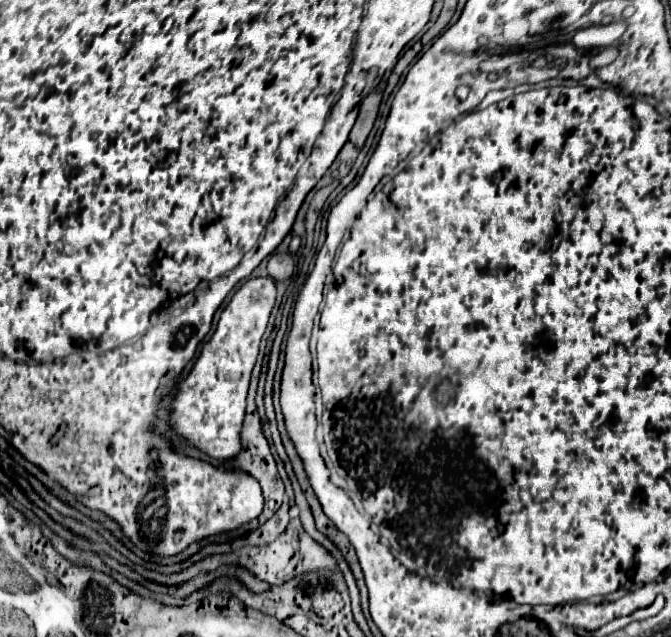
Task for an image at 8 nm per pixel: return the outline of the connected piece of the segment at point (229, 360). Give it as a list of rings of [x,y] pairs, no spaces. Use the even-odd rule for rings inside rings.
[[[269,276],[251,278],[235,292],[219,318],[215,334],[203,346],[201,356],[187,380],[181,382],[179,394],[173,402],[171,422],[175,430],[213,458],[233,458],[241,448],[239,432],[245,416],[249,378],[276,296],[275,281]]]

